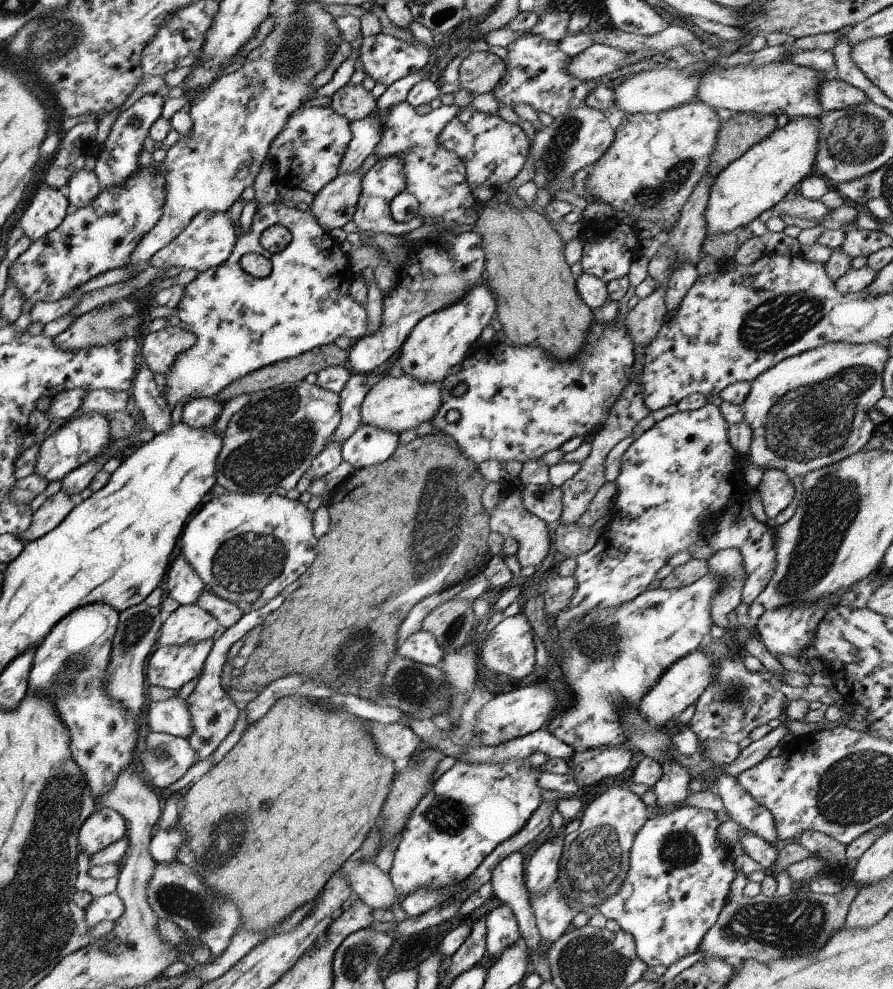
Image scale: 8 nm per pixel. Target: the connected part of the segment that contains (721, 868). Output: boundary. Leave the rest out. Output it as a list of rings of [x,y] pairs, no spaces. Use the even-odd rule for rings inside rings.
[[[688,805],[648,819],[634,839],[626,880],[618,892],[597,906],[608,920],[616,920],[622,931],[634,937],[636,954],[647,967],[668,968],[680,958],[697,952],[706,932],[712,928],[712,924],[716,924],[720,910],[727,902],[737,871],[730,857],[730,843],[720,841],[717,836],[720,820],[716,815],[710,809]]]

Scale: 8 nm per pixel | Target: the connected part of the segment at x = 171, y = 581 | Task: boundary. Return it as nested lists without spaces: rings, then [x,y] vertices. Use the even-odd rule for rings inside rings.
[[[177,552],[171,560],[163,584],[164,590],[168,591],[168,596],[181,605],[196,605],[198,598],[206,589],[202,578],[186,562],[182,552]]]

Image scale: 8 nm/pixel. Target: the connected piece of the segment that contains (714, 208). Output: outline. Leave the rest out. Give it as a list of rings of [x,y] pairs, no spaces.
[[[820,117],[794,118],[782,128],[776,128],[768,138],[754,144],[740,158],[730,162],[715,178],[704,212],[709,234],[726,234],[736,228],[746,227],[760,237],[768,233],[765,223],[758,216],[776,206],[794,193],[806,176],[815,169],[818,152],[818,128]]]

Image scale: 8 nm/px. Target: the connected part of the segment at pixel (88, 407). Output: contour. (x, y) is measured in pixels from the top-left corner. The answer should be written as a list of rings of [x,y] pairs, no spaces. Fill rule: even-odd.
[[[88,390],[84,400],[82,400],[82,406],[76,412],[73,412],[73,416],[79,417],[92,412],[116,412],[124,410],[126,409],[126,404],[128,404],[129,397],[126,390]]]

